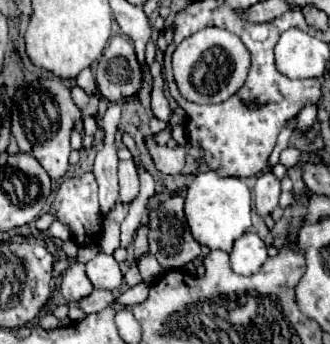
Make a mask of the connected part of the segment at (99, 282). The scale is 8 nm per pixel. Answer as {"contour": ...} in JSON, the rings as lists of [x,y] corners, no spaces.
{"contour":[[[97,253],[91,261],[87,261],[87,277],[91,279],[93,287],[115,291],[123,283],[123,273],[119,269],[119,263],[113,255]]]}

